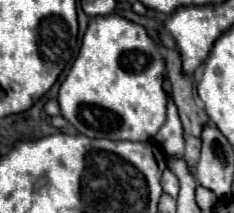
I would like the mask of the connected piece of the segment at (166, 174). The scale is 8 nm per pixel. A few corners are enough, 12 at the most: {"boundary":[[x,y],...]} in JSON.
{"boundary":[[169,169],[163,171],[163,193],[177,197],[179,181]]}

